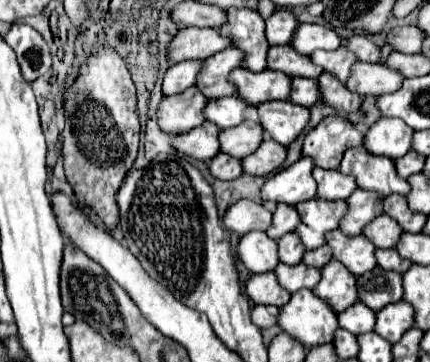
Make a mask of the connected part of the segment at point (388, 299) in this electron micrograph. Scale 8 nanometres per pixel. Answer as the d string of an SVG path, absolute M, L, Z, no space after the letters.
M375 267L365 275L357 277L357 291L359 291L361 303L371 307L373 311L379 311L385 305L397 303L403 299L401 273Z

